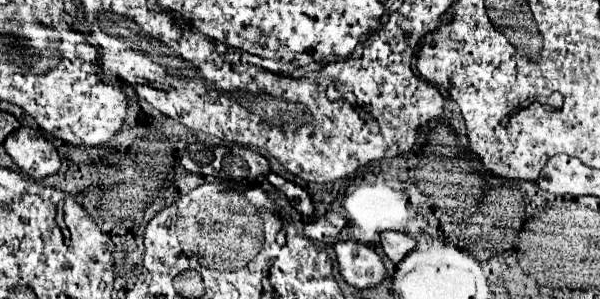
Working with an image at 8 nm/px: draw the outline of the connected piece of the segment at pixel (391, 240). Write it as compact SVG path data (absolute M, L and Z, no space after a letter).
M383 231L381 245L383 245L385 255L393 263L399 263L411 249L415 249L415 239L405 233L399 233L399 231Z

